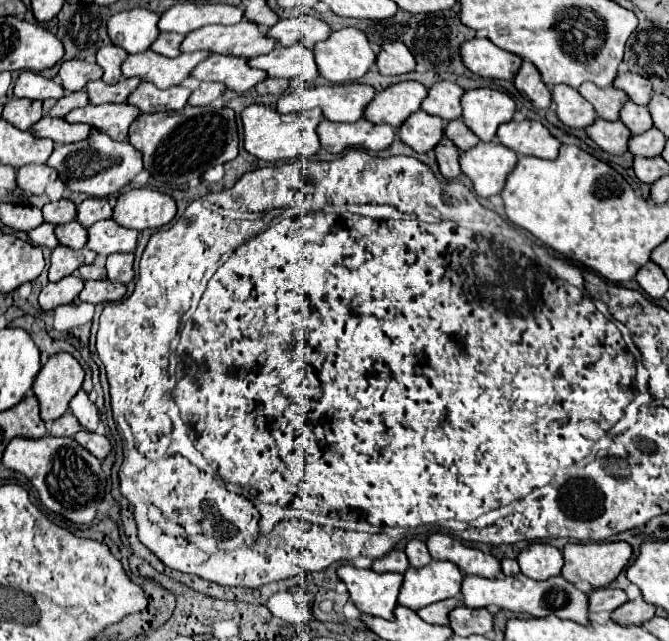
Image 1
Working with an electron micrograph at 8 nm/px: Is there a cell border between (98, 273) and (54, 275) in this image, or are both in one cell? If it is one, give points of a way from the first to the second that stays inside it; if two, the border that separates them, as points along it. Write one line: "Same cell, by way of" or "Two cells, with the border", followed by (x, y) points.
Two cells, with the border (75, 274), (76, 271), (82, 265), (93, 264), (95, 258), (98, 255)

